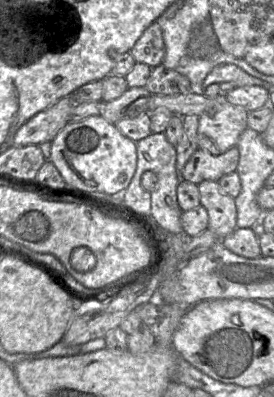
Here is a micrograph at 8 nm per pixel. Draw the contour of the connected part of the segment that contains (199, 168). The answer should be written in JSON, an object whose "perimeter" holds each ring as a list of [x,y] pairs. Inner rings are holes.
{"perimeter":[[[231,147],[220,155],[212,155],[198,148],[181,171],[181,180],[200,184],[204,180],[218,181],[222,176],[236,171],[239,163],[239,149]]]}

